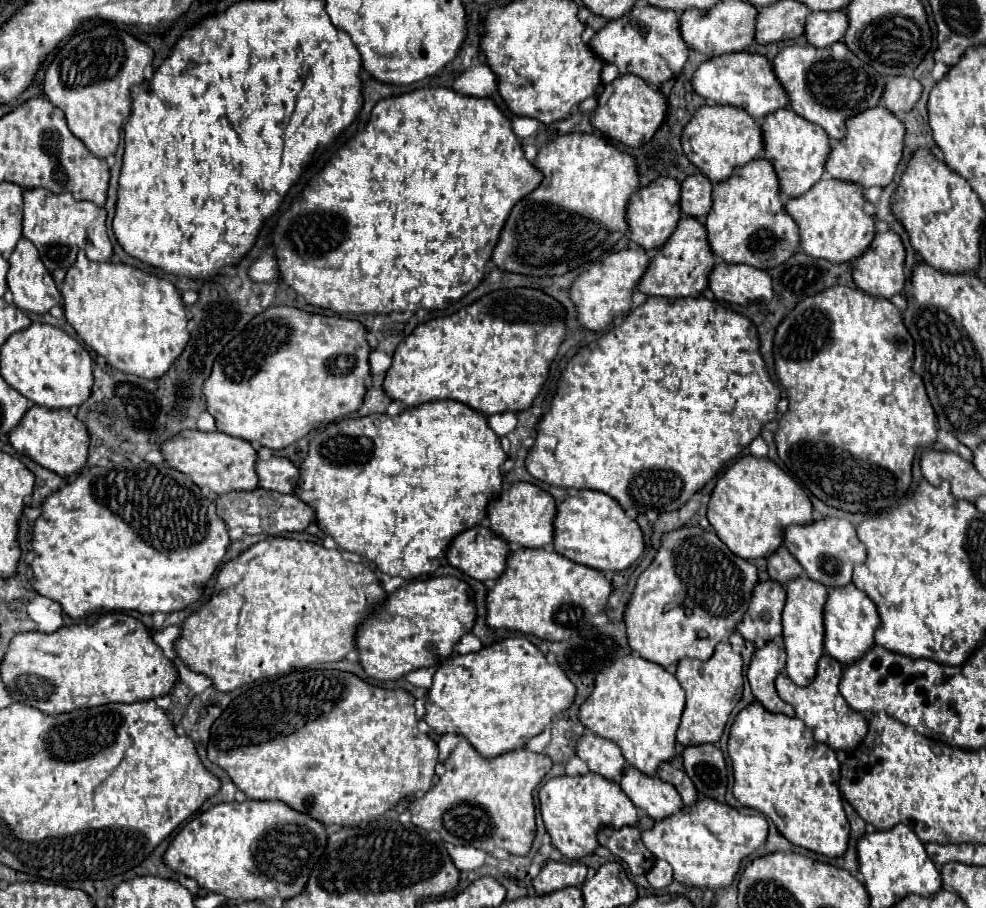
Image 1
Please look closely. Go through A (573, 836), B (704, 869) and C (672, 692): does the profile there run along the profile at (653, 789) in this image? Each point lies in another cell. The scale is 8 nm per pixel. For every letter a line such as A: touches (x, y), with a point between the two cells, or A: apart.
A: touches (627, 796)
B: touches (668, 815)
C: touches (640, 771)

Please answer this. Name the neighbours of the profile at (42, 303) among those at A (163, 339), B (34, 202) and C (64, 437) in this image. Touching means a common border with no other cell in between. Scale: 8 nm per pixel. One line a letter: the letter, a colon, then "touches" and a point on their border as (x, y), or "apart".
A: touches (60, 297)
B: touches (38, 253)
C: apart

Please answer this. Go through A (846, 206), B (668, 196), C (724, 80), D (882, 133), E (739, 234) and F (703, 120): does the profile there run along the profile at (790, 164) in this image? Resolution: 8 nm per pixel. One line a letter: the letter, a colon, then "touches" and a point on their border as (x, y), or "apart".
A: touches (807, 190)
B: apart
C: touches (771, 113)
D: touches (827, 157)
E: touches (775, 175)
F: touches (762, 139)

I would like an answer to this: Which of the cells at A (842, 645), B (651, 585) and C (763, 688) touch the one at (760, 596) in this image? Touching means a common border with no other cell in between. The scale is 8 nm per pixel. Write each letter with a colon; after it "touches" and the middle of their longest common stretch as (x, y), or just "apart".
A: apart
B: touches (747, 606)
C: touches (769, 640)

